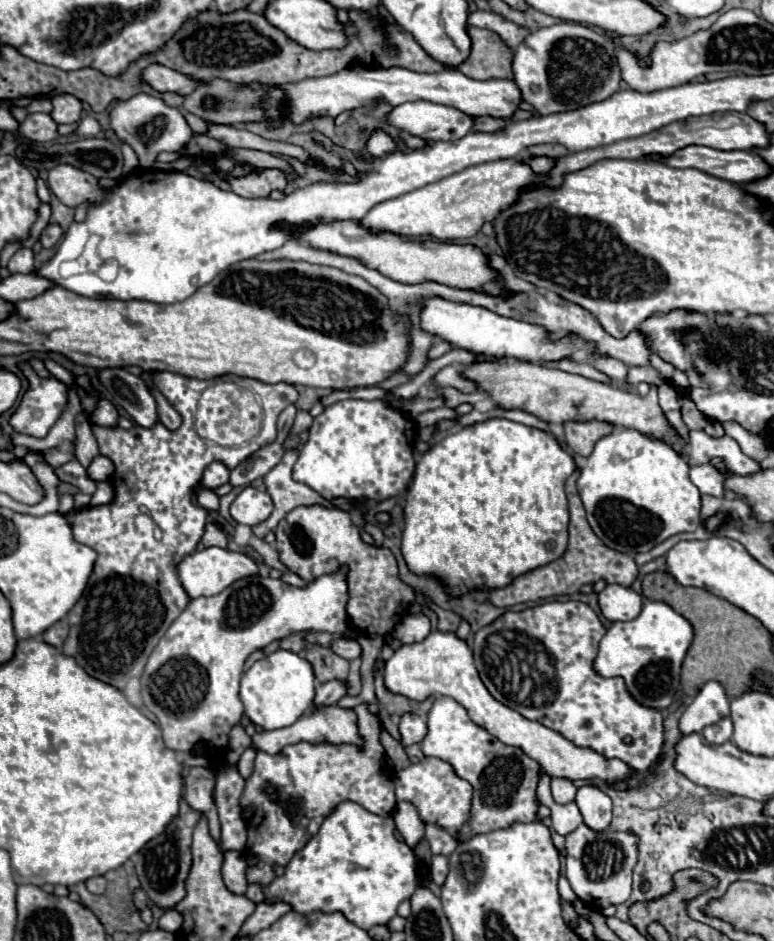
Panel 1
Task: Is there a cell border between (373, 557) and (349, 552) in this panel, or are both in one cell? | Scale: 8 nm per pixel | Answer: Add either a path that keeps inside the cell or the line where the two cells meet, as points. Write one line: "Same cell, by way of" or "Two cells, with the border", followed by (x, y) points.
Same cell, by way of (364, 552)

